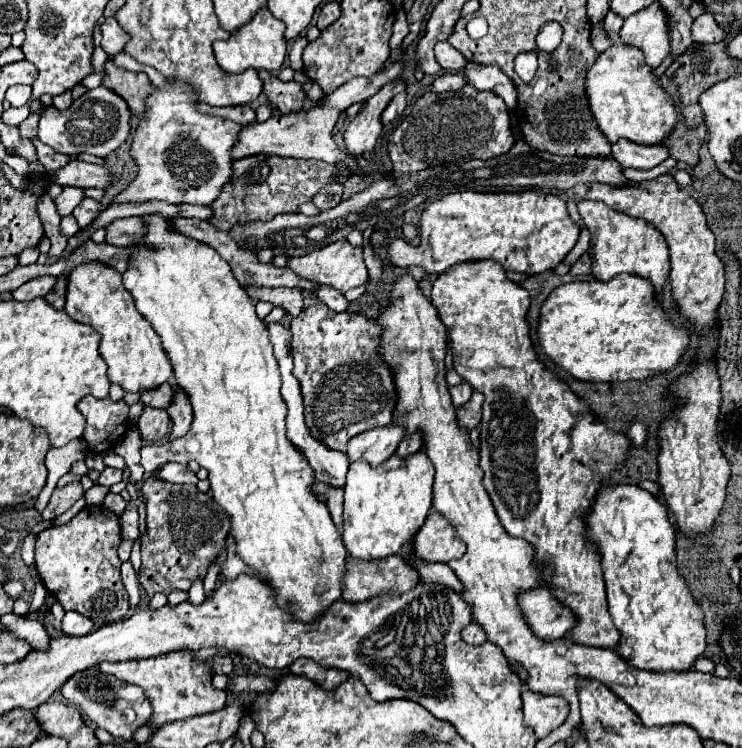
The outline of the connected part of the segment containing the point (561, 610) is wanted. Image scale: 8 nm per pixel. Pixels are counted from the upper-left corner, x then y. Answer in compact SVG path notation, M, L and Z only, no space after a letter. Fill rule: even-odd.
M546 586L520 591L518 607L532 633L546 641L564 637L564 633L568 633L576 624L572 611L562 605Z

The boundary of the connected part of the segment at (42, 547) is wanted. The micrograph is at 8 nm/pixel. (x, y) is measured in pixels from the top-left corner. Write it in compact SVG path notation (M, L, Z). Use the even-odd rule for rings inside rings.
M104 507L82 509L70 523L62 527L48 527L36 539L36 569L46 589L56 597L56 601L62 603L66 611L78 611L84 617L90 617L96 627L124 619L130 609L128 593L120 579L120 559L116 553L120 541L120 521L112 511L108 513Z

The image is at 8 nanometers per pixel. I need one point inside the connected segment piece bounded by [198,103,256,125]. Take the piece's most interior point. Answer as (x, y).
(244, 115)

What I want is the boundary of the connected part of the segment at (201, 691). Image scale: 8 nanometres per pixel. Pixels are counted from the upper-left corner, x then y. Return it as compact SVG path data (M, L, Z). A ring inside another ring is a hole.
M202 649L198 653L190 651L178 651L164 657L152 657L152 659L140 659L140 661L122 661L122 663L100 663L100 673L114 675L116 679L138 685L144 689L144 695L152 703L152 717L146 725L162 727L170 721L180 721L212 711L220 711L226 705L226 693L212 687L212 667L208 667L204 661L214 655L228 655L226 651L214 651L214 649Z

